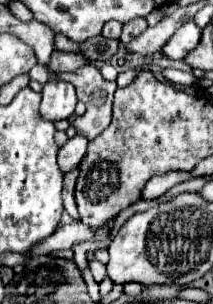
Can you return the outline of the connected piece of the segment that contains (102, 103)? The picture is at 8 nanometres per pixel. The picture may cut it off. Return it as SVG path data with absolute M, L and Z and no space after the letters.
M87 64L85 70L87 72L79 70L77 74L59 74L55 78L71 82L77 90L77 98L85 102L87 112L83 116L75 116L71 124L75 126L77 134L83 134L87 140L93 140L111 122L111 102L117 84L105 80L101 72L91 64Z

